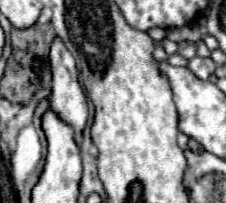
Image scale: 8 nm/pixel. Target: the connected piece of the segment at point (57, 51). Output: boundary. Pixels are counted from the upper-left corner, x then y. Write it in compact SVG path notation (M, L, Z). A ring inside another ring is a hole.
M60 39L54 41L50 49L50 67L52 67L52 111L74 129L76 143L82 141L82 131L88 121L86 99L78 83L78 71L74 57L64 47Z

